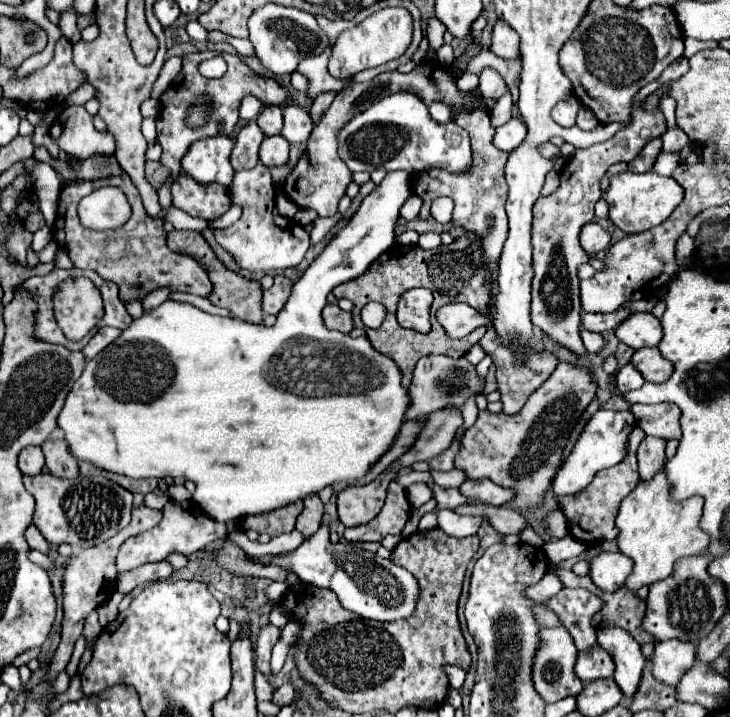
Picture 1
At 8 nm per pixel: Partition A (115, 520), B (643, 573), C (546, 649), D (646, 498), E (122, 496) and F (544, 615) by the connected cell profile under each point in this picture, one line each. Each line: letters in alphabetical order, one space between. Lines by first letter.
A E
B D
C
F

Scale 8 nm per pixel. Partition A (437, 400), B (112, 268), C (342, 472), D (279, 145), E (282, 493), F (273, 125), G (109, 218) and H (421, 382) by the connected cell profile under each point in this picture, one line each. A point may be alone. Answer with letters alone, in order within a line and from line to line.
A H
B
C E
D
F
G

